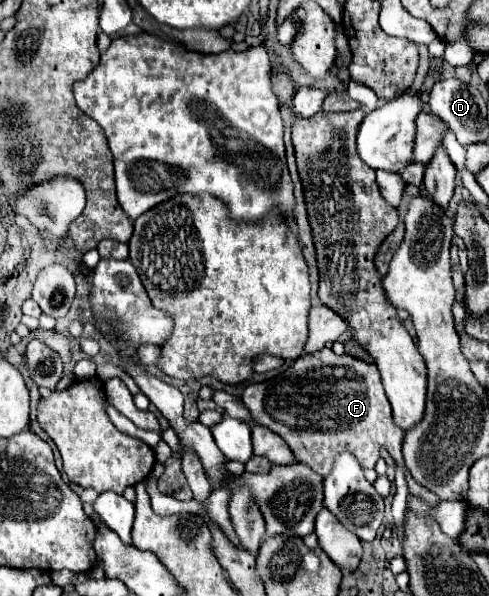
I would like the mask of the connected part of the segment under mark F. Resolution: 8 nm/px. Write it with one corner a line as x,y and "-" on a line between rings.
322,349
312,355
302,355
284,373
272,381
252,383
242,391
242,401
252,415
252,423
264,425
280,435
292,449
296,461
314,469
320,477
328,477
332,457
338,451
350,451
364,469
372,469
380,457
380,447
390,449
390,455
404,469
408,490
425,501
437,505
437,495
417,483
403,460
404,433
392,421
390,403
386,401
380,373
376,365
354,359
350,355
334,355
332,349

